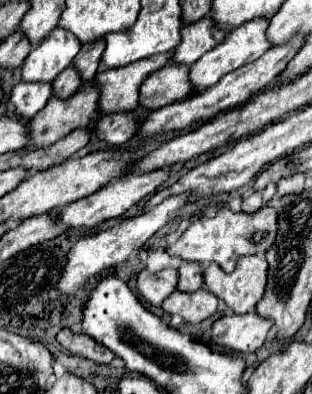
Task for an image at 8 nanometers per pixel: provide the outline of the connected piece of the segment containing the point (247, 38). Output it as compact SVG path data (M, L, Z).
M256 18L254 22L246 22L246 26L238 26L238 30L232 30L222 44L214 46L206 56L194 62L190 68L190 80L194 84L194 90L202 92L208 86L214 86L224 74L238 70L248 62L258 60L270 48L270 40L266 38L266 26L268 26L268 18Z

